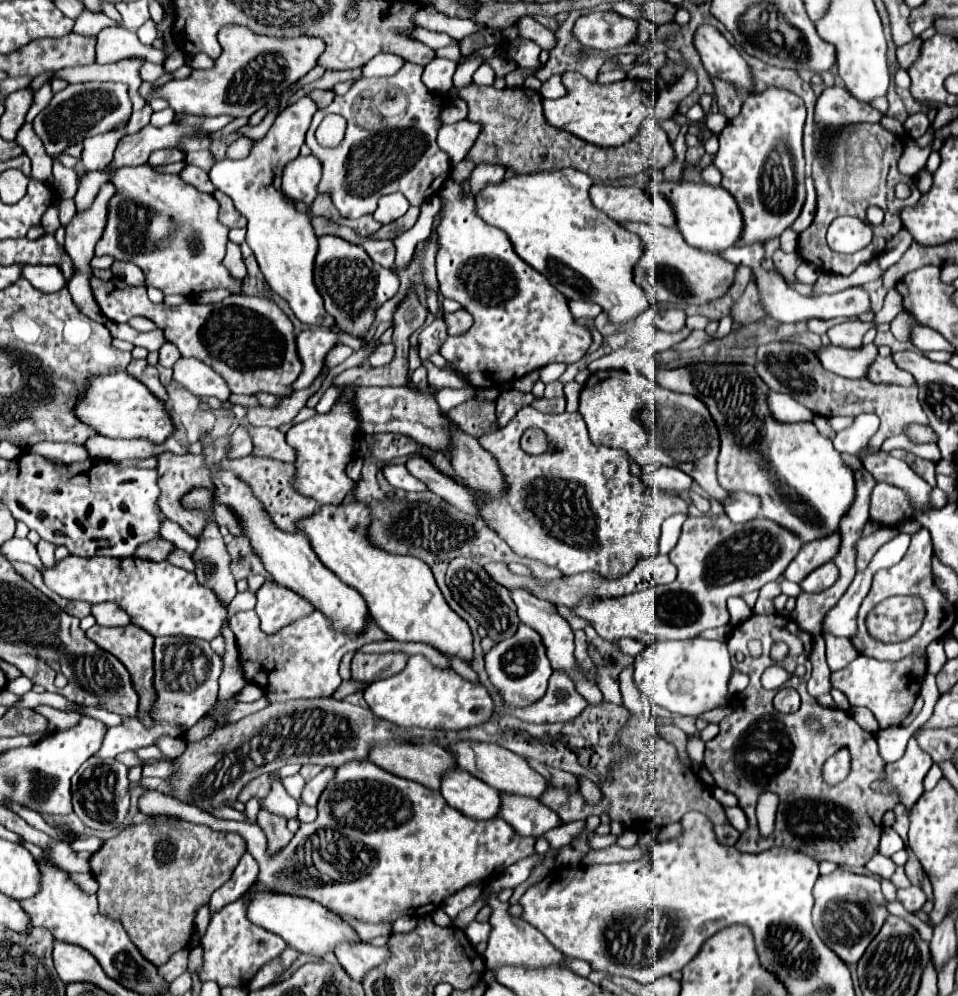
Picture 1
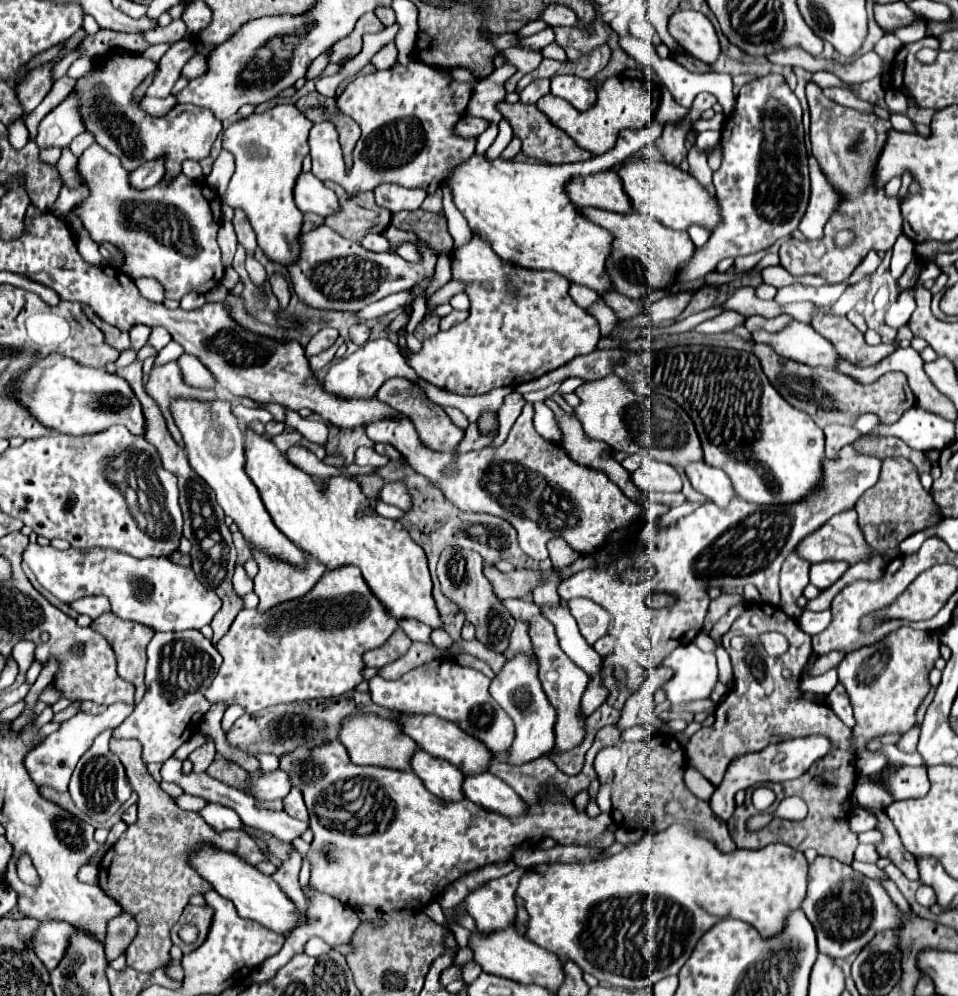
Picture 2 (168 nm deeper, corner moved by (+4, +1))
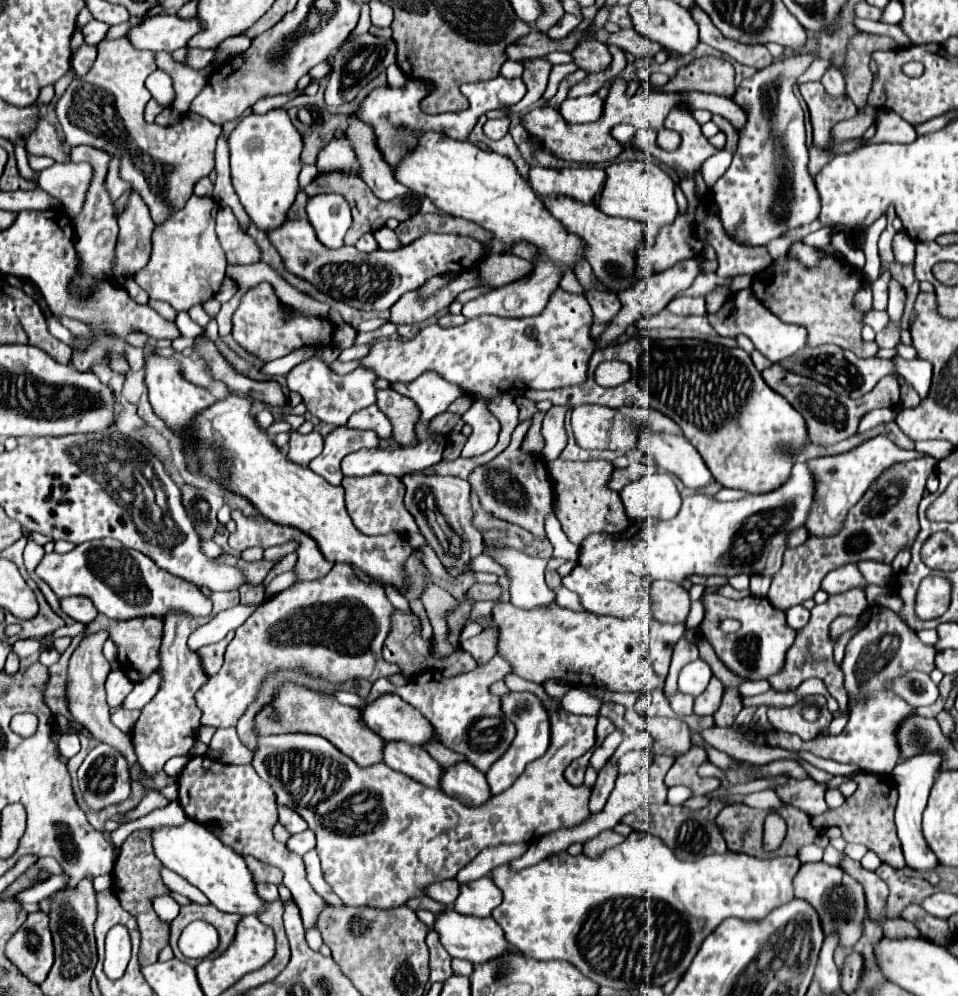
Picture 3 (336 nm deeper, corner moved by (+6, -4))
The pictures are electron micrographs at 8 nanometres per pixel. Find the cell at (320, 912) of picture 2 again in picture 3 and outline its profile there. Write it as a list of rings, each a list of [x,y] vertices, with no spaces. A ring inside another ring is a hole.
[[[207,755],[191,757],[191,761],[179,775],[179,803],[193,821],[199,821],[203,825],[221,823],[223,831],[219,833],[219,839],[235,849],[239,855],[253,855],[267,865],[279,867],[283,871],[283,885],[291,891],[293,899],[301,909],[303,927],[317,927],[319,913],[329,903],[321,895],[317,895],[307,881],[303,857],[273,839],[271,829],[277,821],[275,793],[271,785],[267,785],[267,781],[263,781],[255,773],[251,765],[223,765]]]

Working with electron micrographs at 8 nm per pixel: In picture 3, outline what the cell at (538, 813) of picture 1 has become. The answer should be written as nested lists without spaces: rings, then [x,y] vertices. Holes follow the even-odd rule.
[[[457,763],[443,773],[443,793],[455,797],[463,805],[479,807],[491,799],[487,789],[487,777],[469,763]]]

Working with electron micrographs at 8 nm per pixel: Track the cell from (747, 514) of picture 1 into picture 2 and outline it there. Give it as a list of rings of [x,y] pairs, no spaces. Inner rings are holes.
[[[699,460],[699,462],[687,464],[685,474],[687,474],[691,486],[697,492],[705,494],[711,502],[715,502],[721,508],[725,504],[729,504],[729,500],[733,496],[733,486],[731,486],[729,476],[723,470],[709,466],[705,460]]]

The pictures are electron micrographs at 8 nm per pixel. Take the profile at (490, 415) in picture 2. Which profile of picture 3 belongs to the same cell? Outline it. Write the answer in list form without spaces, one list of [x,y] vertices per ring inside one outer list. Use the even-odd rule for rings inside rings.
[[[555,289],[547,309],[527,319],[505,319],[495,315],[479,315],[461,327],[443,329],[439,325],[427,325],[415,339],[379,339],[371,345],[367,357],[351,363],[335,361],[331,369],[335,373],[349,373],[357,365],[373,369],[379,377],[401,383],[411,383],[425,371],[439,373],[445,381],[459,385],[463,393],[473,399],[471,409],[461,417],[473,427],[463,457],[481,455],[495,447],[499,437],[499,421],[489,411],[489,401],[515,389],[559,389],[563,385],[581,385],[587,381],[587,361],[595,351],[591,337],[593,311],[583,295],[573,295]]]

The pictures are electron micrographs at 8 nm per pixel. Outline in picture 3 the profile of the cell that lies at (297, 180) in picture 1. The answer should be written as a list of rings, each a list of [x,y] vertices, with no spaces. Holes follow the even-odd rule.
[[[315,195],[307,201],[307,217],[317,239],[331,249],[343,245],[343,237],[351,227],[351,209],[339,195]]]

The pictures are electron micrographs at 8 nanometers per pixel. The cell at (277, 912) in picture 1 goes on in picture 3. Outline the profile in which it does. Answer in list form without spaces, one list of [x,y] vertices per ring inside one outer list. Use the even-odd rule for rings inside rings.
[[[187,821],[185,825],[179,827],[161,827],[153,831],[153,845],[159,861],[167,869],[179,873],[191,885],[201,889],[209,897],[211,905],[215,905],[217,909],[237,913],[241,917],[265,913],[265,907],[269,903],[257,895],[253,873],[245,865],[243,857],[235,853],[231,847],[223,845],[213,833],[209,833],[197,821]]]

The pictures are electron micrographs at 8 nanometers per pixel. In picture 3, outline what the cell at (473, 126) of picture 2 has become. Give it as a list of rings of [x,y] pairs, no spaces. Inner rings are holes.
[[[503,117],[503,119],[487,119],[487,123],[483,125],[483,133],[489,139],[501,139],[507,131],[509,131],[509,119],[507,117]]]

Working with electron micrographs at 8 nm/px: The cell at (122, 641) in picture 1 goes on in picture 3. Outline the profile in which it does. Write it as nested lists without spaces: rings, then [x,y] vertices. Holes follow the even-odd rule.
[[[97,615],[95,621],[91,621],[85,629],[85,637],[97,631],[107,631],[109,639],[117,645],[117,663],[121,665],[121,671],[127,673],[127,677],[135,683],[147,679],[157,667],[159,667],[159,645],[161,645],[161,635],[163,635],[163,621],[155,617],[137,617],[129,621],[111,621],[109,617]]]

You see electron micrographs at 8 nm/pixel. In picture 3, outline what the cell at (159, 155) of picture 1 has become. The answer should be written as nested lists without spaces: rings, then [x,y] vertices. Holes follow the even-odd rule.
[[[131,191],[127,209],[123,209],[117,219],[119,237],[115,245],[113,275],[125,277],[127,273],[135,273],[147,265],[151,255],[153,221],[147,213],[147,205],[143,205],[143,199],[135,191]]]

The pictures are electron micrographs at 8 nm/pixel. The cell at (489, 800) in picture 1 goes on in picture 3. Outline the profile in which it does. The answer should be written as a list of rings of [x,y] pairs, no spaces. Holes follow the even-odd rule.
[[[389,741],[385,745],[385,763],[427,787],[441,789],[443,767],[423,747]]]

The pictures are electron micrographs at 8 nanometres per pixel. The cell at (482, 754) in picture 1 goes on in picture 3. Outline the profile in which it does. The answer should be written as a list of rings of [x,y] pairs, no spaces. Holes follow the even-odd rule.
[[[397,695],[379,697],[377,701],[361,707],[361,715],[369,729],[385,741],[403,741],[419,747],[427,745],[427,741],[441,743],[433,737],[431,723]]]

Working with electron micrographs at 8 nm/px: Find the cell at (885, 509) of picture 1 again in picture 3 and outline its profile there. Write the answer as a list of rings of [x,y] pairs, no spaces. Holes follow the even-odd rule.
[[[923,457],[915,461],[895,463],[885,469],[867,489],[863,499],[849,511],[845,527],[839,535],[829,539],[809,537],[803,545],[791,547],[785,551],[783,567],[777,575],[773,575],[771,589],[767,599],[781,611],[799,605],[805,599],[811,599],[815,591],[821,587],[821,579],[847,563],[859,563],[863,559],[875,559],[883,563],[891,563],[895,555],[913,543],[913,537],[919,533],[917,505],[925,491],[925,481],[929,473],[935,469],[937,461],[933,457]]]

